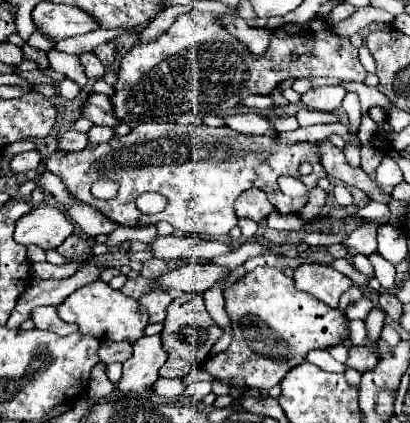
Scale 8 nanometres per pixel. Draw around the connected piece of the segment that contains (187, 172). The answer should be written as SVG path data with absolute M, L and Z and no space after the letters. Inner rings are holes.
M158 122L140 124L140 126L132 128L132 132L126 134L126 136L114 136L104 144L88 144L80 152L70 152L70 154L54 152L54 154L46 156L42 162L50 172L54 172L56 176L60 176L64 180L68 190L72 194L76 194L78 200L90 204L92 208L96 208L98 212L102 212L104 216L108 216L116 224L122 224L122 226L150 226L150 224L156 224L160 220L166 220L177 231L201 238L222 236L222 234L228 234L232 228L237 226L238 217L235 212L232 212L232 202L236 200L236 196L240 196L244 190L248 190L252 186L264 190L278 212L288 214L288 212L300 212L304 208L304 204L308 202L308 196L302 196L302 198L284 196L282 190L278 188L278 178L280 176L294 176L306 188L314 188L316 182L322 176L326 176L326 172L324 172L324 168L320 164L320 158L318 158L318 150L310 142L298 142L294 146L280 148L280 146L274 144L274 136L252 136L252 134L234 132L232 128L182 126L182 124L170 124L170 122L164 122L164 124L158 124ZM302 162L312 164L312 168L314 168L312 174L300 176L298 166ZM100 178L110 178L120 186L118 196L114 200L98 200L98 198L92 196L90 188ZM142 192L160 192L160 194L164 194L168 198L166 210L163 210L160 214L152 214L152 216L142 214L136 208L136 198Z

